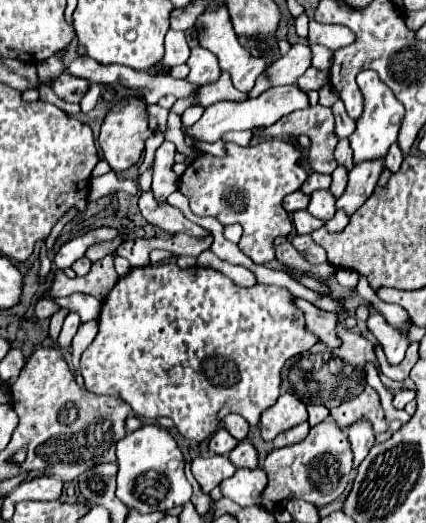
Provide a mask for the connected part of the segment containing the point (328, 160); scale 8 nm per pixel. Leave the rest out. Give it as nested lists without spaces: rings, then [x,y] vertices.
[[[321,104],[313,106],[311,112],[291,112],[287,116],[283,116],[281,120],[277,120],[273,126],[263,126],[263,128],[253,128],[253,136],[255,138],[283,138],[283,136],[309,136],[311,146],[309,146],[309,168],[313,172],[321,172],[321,174],[331,174],[333,168],[337,168],[337,160],[333,158],[333,148],[337,146],[339,138],[335,136],[335,120],[333,120],[333,112],[331,108],[325,108]]]

